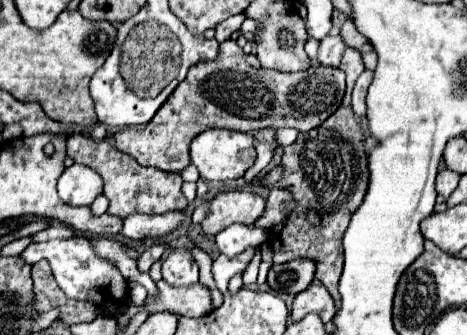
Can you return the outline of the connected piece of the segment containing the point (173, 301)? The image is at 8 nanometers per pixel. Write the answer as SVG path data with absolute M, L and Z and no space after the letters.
M164 280L158 282L160 298L158 302L146 302L144 306L152 312L160 310L170 310L180 316L188 318L200 318L212 312L212 298L210 298L210 288L196 282L190 288L172 288Z

